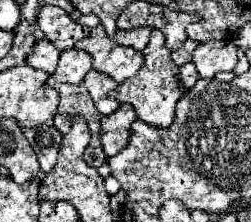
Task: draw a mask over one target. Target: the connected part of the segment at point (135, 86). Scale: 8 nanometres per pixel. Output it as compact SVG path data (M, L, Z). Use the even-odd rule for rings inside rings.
M152 30L150 42L144 48L144 66L138 70L136 76L124 80L118 84L116 90L112 90L112 96L118 102L130 104L136 110L136 116L156 128L168 128L174 120L174 106L184 96L186 88L180 84L178 78L178 66L170 58L170 50L164 44L164 34L160 30Z

